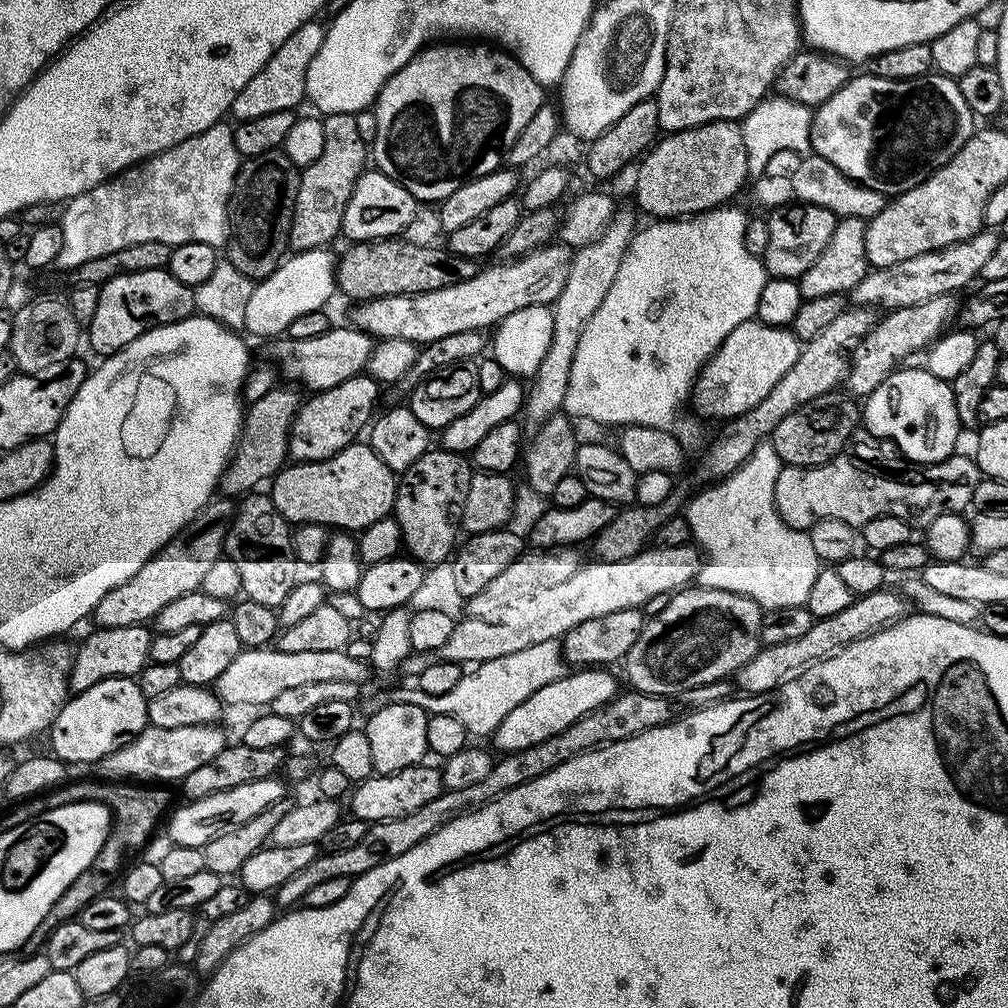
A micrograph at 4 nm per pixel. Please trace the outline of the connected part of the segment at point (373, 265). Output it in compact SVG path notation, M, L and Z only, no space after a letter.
M408 238L349 243L348 249L338 256L338 263L335 265L339 295L349 296L352 302L377 300L387 296L413 296L430 290L442 290L458 282L466 282L466 278L474 278L474 274L478 271L477 261L462 258L447 247L431 248L428 244L411 244L404 239Z

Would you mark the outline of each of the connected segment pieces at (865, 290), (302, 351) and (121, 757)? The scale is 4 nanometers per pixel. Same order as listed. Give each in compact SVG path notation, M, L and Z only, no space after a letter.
M981 230L957 244L930 250L926 254L918 254L918 258L906 258L906 262L894 262L894 266L885 268L872 268L862 278L862 282L858 282L858 286L852 288L851 303L858 308L891 310L902 306L918 306L918 302L926 302L926 298L938 298L959 293L959 288L966 287L972 279L975 281L979 277L982 266L986 266L986 261L994 255L994 250L998 250L1000 241L1001 237L995 231Z
M345 326L345 328L329 327L327 332L318 334L318 338L302 338L290 340L280 338L275 341L272 348L272 360L277 373L284 376L293 385L301 389L309 388L309 393L325 392L338 382L346 382L350 378L361 375L368 367L368 359L372 357L374 347L373 337L366 332L359 332L357 328Z
M215 723L177 728L149 726L138 733L129 744L114 750L114 754L97 760L94 765L95 775L109 782L183 781L184 776L190 774L190 770L198 770L198 766L212 763L226 747L224 732L216 727Z

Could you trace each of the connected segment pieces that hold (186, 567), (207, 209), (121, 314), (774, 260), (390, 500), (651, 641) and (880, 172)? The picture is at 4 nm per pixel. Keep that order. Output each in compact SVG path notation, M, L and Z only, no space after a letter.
M213 498L208 501L204 511L192 521L190 533L192 540L177 538L155 552L130 578L130 582L122 582L122 586L114 586L102 602L98 602L94 613L95 623L101 628L117 628L118 626L147 625L155 621L158 610L169 602L175 602L182 594L199 592L202 578L206 578L210 566L224 556L224 543L228 527L236 516L237 505L228 498Z
M228 122L210 126L210 130L202 130L202 134L194 134L194 138L186 138L186 142L178 142L178 146L170 146L170 150L160 152L148 160L142 160L139 164L133 164L132 167L119 172L117 176L103 180L98 186L73 196L71 200L67 201L64 218L59 223L62 230L62 251L58 254L55 267L61 268L61 273L67 274L73 268L81 268L83 264L90 262L90 258L102 258L102 254L114 254L118 250L122 250L122 246L134 246L138 242L166 242L173 246L186 242L206 242L206 246L214 246L217 250L223 249L228 242L228 199L232 197L232 187L242 163L242 157L234 146L232 130L233 125Z
M167 268L122 274L100 285L97 310L86 326L86 344L97 352L97 357L113 356L152 328L177 324L195 312L194 289L178 282Z
M795 203L771 209L766 219L770 226L770 238L766 242L766 254L762 258L764 271L769 277L795 280L803 272L810 270L810 266L814 266L814 258L818 258L818 254L826 250L838 217L830 210L822 210L822 206Z
M357 442L342 449L325 460L318 462L292 462L280 469L270 481L270 495L278 514L288 521L289 525L322 524L329 530L363 530L374 522L391 517L396 507L396 489L398 476L374 454L371 446Z
M689 586L669 595L666 610L645 623L642 634L638 634L638 642L634 642L624 656L622 669L632 683L629 685L638 692L673 696L682 690L694 690L694 686L706 686L715 680L735 677L736 671L746 666L746 662L750 662L762 647L760 635L764 613L765 609L758 602L730 590Z
M861 74L853 75L826 102L812 112L810 126L810 148L826 162L838 166L854 182L878 190L885 198L900 196L906 190L918 186L943 164L948 164L962 146L972 137L974 117L970 106L962 98L956 80L951 76L929 74L913 80L891 80Z

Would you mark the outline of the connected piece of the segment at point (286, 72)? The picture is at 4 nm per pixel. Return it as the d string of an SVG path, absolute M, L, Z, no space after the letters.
M313 18L298 26L298 30L294 30L294 34L290 34L290 38L286 38L286 42L278 46L278 50L274 50L270 62L266 62L266 66L262 66L262 70L258 70L258 74L254 74L254 78L250 78L250 82L246 82L242 90L238 90L238 98L234 98L230 113L233 121L262 118L262 114L275 114L278 110L296 110L300 103L305 103L308 95L306 70L310 70L314 54L318 54L322 47L326 31L325 25L320 25L318 21L319 19Z

